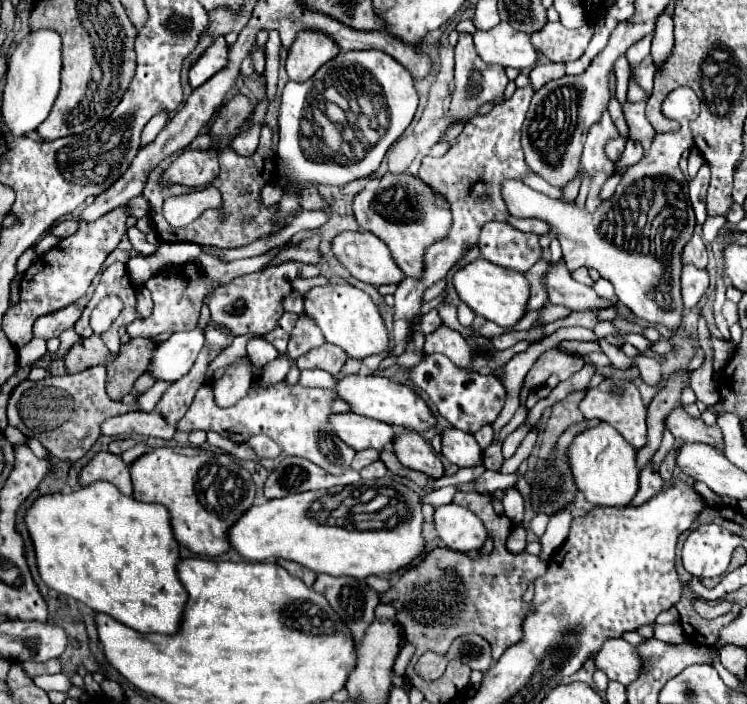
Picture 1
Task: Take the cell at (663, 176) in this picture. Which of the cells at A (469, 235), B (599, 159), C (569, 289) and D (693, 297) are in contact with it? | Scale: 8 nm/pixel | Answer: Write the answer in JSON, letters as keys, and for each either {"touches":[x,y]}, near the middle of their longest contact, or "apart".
{"A":{"touches":[501,195]},"B":{"touches":[594,210]},"C":{"touches":[565,265]},"D":{"touches":[680,289]}}

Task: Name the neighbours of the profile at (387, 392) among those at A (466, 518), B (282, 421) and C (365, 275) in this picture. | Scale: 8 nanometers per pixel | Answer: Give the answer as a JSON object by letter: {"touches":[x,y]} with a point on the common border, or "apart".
{"A":"apart","B":{"touches":[320,387]},"C":"apart"}

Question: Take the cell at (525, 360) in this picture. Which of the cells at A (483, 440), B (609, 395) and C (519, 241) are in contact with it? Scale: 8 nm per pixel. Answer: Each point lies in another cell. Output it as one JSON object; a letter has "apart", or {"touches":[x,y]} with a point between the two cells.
{"A":{"touches":[493,432]},"B":"apart","C":"apart"}

